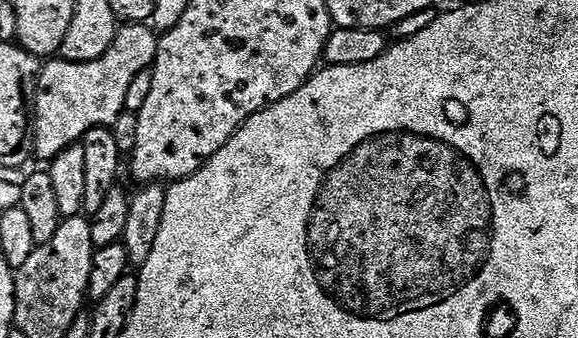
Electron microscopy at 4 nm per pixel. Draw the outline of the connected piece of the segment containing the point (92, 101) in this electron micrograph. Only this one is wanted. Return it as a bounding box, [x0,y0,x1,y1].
[33,23,159,159]

